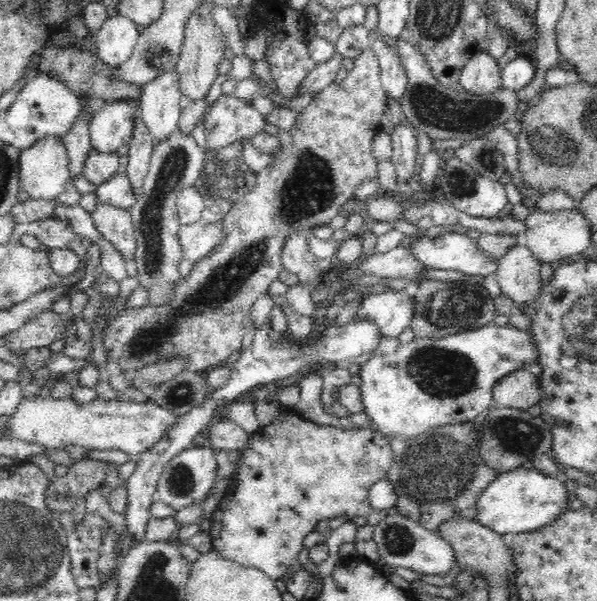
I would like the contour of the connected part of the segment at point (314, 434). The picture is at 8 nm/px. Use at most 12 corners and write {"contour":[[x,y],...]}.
{"contour":[[260,428],[210,519],[277,581],[319,521],[371,512],[380,431]]}

